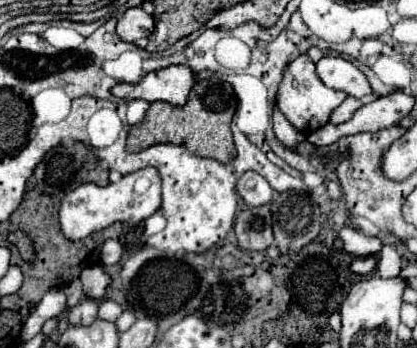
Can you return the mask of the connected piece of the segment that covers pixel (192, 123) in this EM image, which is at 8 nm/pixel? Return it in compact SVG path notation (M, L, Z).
M211 80L195 82L185 106L153 102L143 122L131 126L129 138L127 138L127 150L141 152L159 142L171 142L171 144L185 146L195 156L207 156L217 162L231 162L233 156L237 154L233 146L233 138L231 138L231 128L229 128L233 114L235 114L235 96L231 86L223 82L213 84Z

